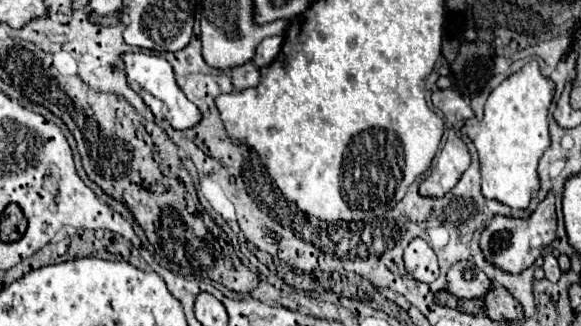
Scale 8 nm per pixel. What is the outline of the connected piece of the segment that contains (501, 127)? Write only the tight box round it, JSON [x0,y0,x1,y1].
[464,60,554,208]

